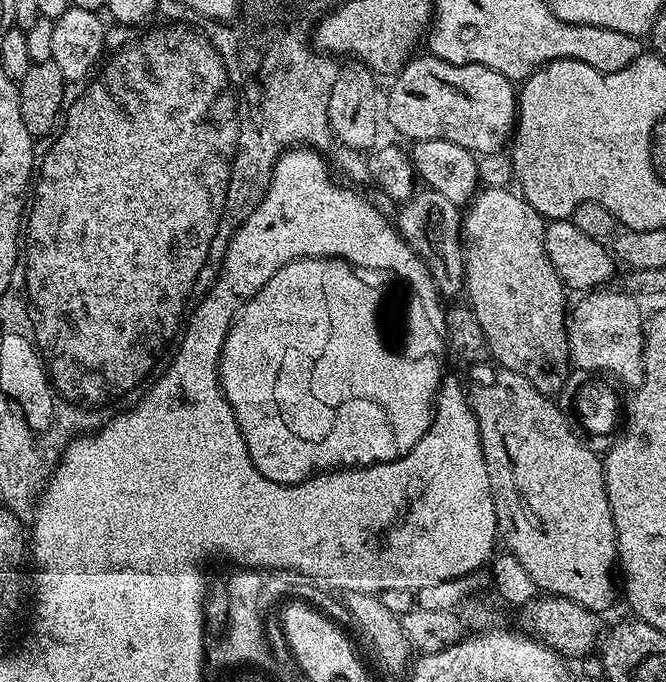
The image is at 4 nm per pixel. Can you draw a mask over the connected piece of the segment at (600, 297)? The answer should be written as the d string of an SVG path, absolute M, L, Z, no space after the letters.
M593 290L581 295L576 305L571 305L567 317L568 326L568 358L577 369L593 374L603 374L613 381L621 380L629 384L629 389L635 390L644 381L644 329L646 316L640 313L641 301L630 293L619 290Z

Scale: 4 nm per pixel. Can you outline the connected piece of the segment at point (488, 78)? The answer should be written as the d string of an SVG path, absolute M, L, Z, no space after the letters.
M431 54L423 55L417 55L409 60L391 81L392 89L386 92L388 117L390 122L394 122L397 133L403 139L405 136L408 142L418 140L454 142L476 154L501 151L509 143L516 122L518 92L513 81L498 74L498 70L490 70L486 66L451 64Z

